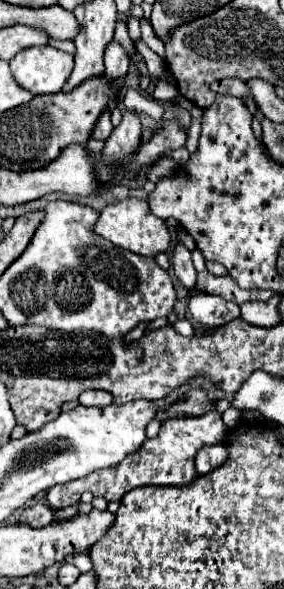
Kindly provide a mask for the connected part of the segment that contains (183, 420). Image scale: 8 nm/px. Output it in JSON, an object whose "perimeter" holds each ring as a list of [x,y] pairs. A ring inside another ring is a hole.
{"perimeter":[[[207,412],[203,416],[181,416],[181,418],[169,418],[161,424],[161,430],[157,438],[145,440],[139,450],[135,450],[131,456],[121,460],[119,464],[111,468],[103,468],[99,472],[93,472],[91,476],[85,476],[83,480],[71,480],[71,484],[57,484],[49,490],[47,500],[51,508],[65,508],[75,502],[79,502],[83,492],[91,492],[93,496],[101,496],[107,502],[119,502],[125,492],[139,488],[139,486],[181,486],[189,484],[197,472],[195,472],[195,454],[203,446],[221,444],[227,434],[227,426],[223,424],[221,416],[217,412]]]}

